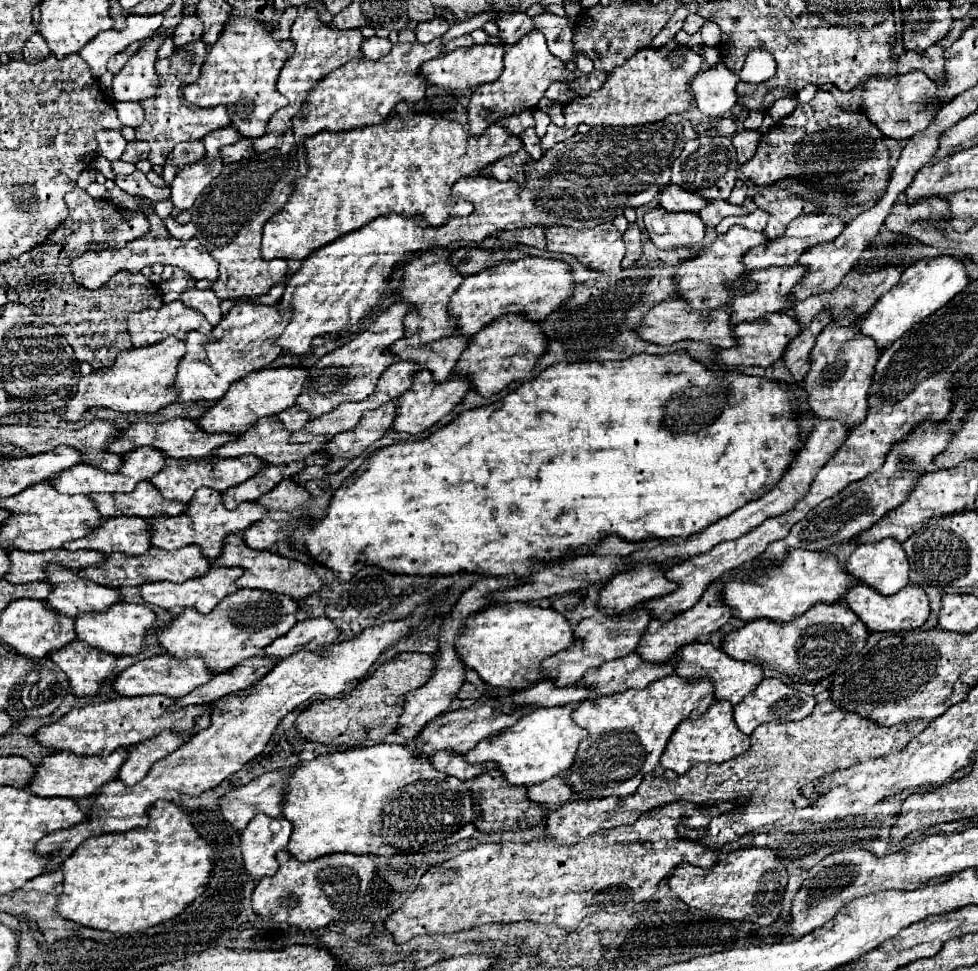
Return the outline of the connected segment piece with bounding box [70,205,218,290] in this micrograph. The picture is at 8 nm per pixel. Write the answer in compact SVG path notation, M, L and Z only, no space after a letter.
M141 205L139 210L148 218L150 232L144 238L130 242L123 249L86 252L80 258L73 260L70 268L72 268L72 274L77 284L82 284L82 286L94 290L100 288L102 284L106 284L120 270L141 272L144 266L150 266L154 262L178 266L184 272L188 272L194 280L202 280L202 278L208 280L208 282L214 282L216 280L216 270L214 268L218 268L218 262L206 252L206 248L198 242L198 238L190 238L186 242L184 240L176 240L176 238L172 238L168 234L163 220L156 213L151 213L145 205Z

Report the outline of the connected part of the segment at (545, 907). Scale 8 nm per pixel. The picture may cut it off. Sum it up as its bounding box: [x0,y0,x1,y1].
[386,802,720,944]

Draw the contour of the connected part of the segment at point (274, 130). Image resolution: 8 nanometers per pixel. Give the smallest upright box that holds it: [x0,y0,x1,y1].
[254,8,364,152]

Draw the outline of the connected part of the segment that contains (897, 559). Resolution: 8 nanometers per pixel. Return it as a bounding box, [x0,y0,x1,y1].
[846,538,910,596]

